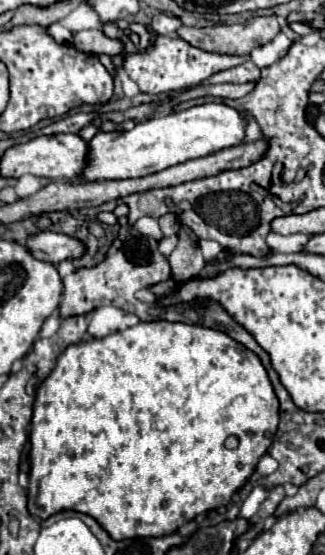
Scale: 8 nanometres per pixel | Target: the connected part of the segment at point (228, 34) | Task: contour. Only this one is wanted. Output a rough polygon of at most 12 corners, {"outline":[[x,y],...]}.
{"outline":[[276,16],[180,26],[178,36],[218,54],[250,54],[280,32]]}

